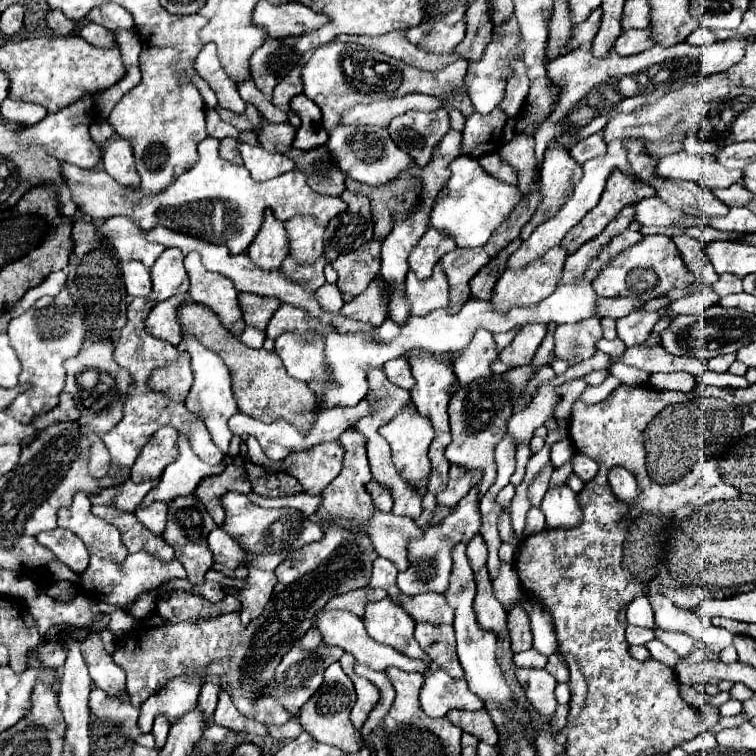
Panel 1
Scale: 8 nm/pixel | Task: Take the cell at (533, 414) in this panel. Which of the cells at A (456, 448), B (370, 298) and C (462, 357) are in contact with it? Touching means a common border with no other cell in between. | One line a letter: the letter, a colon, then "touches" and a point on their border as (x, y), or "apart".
A: touches (507, 422)
B: apart
C: apart

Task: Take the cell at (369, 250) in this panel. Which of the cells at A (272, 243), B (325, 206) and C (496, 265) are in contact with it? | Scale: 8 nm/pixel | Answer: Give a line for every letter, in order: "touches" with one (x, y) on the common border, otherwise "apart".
A: apart
B: apart
C: apart

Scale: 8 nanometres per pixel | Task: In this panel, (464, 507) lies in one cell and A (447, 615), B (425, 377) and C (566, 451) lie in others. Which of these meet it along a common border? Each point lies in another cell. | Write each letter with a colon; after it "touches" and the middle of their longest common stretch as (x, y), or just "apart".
A: touches (423, 593)
B: touches (442, 519)
C: apart

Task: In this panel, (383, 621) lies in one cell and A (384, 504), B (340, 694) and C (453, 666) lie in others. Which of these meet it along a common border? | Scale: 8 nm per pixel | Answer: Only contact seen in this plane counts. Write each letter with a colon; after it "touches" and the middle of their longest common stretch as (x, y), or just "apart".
A: apart
B: apart
C: touches (420, 647)

